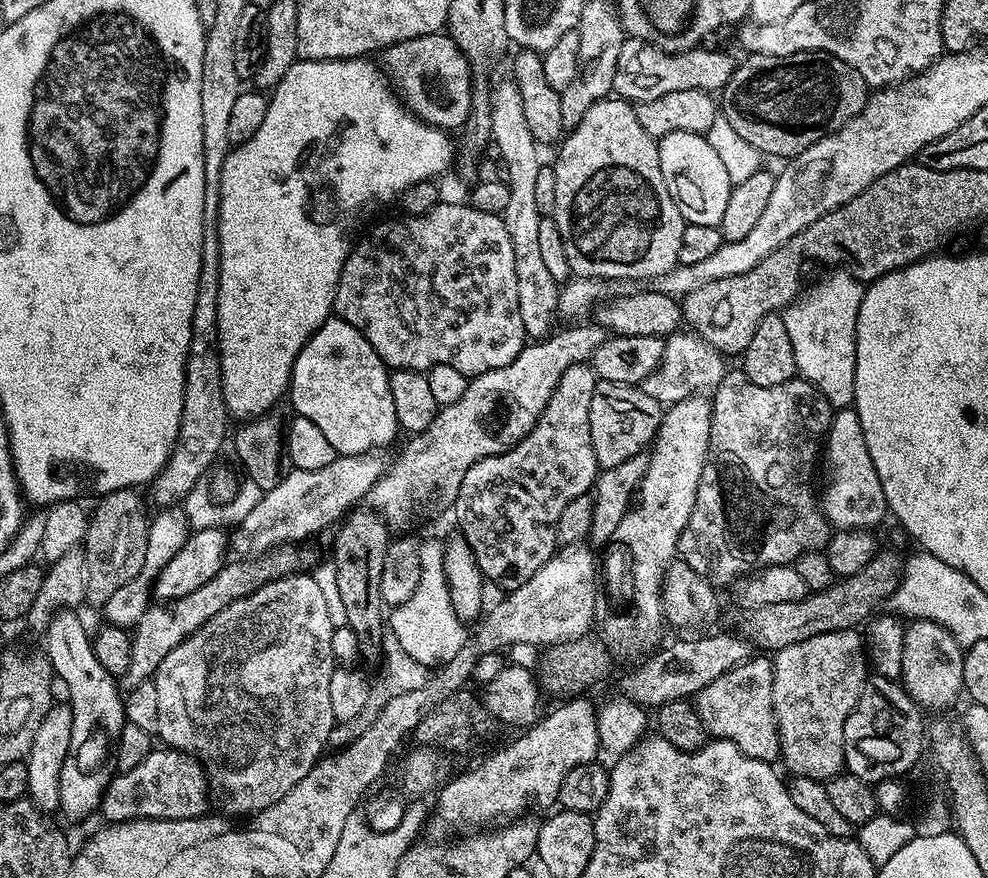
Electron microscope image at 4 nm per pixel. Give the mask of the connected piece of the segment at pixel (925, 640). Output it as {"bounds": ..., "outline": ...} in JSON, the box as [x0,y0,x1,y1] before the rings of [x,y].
{"bounds":[899,620,965,709],"outline":[[[913,620],[904,629],[899,683],[921,709],[948,708],[964,692],[964,653],[965,649],[946,626],[933,620]]]}

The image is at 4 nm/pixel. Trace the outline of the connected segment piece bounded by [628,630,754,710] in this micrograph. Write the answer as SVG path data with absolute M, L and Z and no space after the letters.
M716 630L699 638L679 638L669 648L664 646L651 653L628 680L629 690L636 695L633 696L635 703L645 709L655 710L666 702L688 700L710 686L714 678L720 678L722 674L726 674L726 670L734 670L734 666L744 663L753 655L753 645L743 636L735 631L720 631Z

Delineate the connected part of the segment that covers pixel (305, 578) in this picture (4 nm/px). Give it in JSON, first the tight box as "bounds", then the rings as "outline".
{"bounds":[154,574,338,817],"outline":[[[293,574],[291,576],[279,576],[277,580],[266,582],[258,586],[256,590],[245,596],[237,596],[227,601],[229,604],[217,607],[216,612],[197,630],[191,632],[180,644],[172,644],[168,653],[162,658],[162,662],[154,673],[154,681],[158,690],[158,722],[155,735],[160,736],[169,748],[177,748],[179,752],[186,752],[196,757],[204,765],[205,773],[213,785],[220,787],[224,795],[223,811],[229,817],[248,816],[266,810],[274,806],[306,774],[310,774],[317,760],[325,755],[324,747],[332,736],[332,727],[337,727],[338,721],[334,718],[334,710],[330,707],[330,678],[334,671],[334,657],[331,652],[332,623],[330,613],[326,607],[326,597],[322,595],[322,589],[318,582],[310,574]]]}

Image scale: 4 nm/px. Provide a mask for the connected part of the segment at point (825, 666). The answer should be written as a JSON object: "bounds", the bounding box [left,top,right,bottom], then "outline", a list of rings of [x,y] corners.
{"bounds":[772,628,870,782],"outline":[[[847,628],[830,634],[818,634],[814,638],[794,642],[794,646],[786,646],[781,652],[775,653],[772,660],[774,714],[780,735],[780,760],[789,768],[792,776],[805,776],[827,782],[845,771],[846,718],[850,718],[870,675],[870,668],[866,663],[866,640],[858,633],[856,628]]]}

